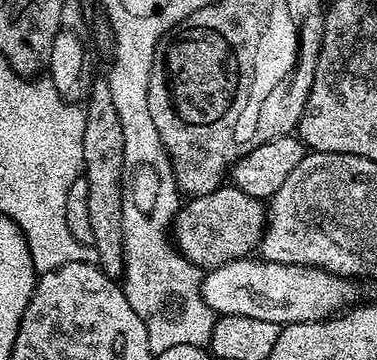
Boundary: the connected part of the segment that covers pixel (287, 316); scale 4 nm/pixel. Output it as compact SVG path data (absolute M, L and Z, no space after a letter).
M252 256L240 257L238 261L231 263L223 263L219 267L208 270L201 278L201 294L207 303L207 307L213 309L217 315L247 315L251 319L267 319L267 323L275 323L279 326L294 325L295 323L303 323L304 321L324 321L326 317L331 317L340 314L342 311L348 310L350 307L358 304L357 289L352 280L347 277L340 277L334 273L327 272L326 269L316 269L310 265L288 265L287 263L275 263L274 261L266 261L264 259L256 259L253 261Z

